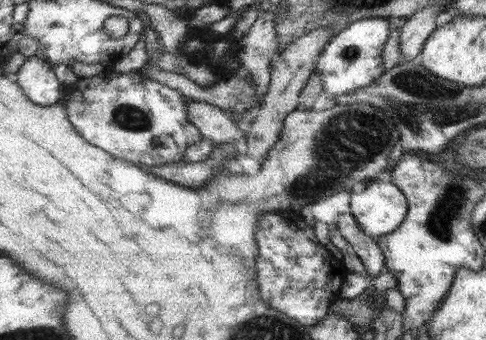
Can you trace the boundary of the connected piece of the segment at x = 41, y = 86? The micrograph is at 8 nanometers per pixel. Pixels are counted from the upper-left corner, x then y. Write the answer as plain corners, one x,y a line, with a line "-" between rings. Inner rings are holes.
31,56
16,72
17,83
35,103
42,106
52,106
61,99
63,84
55,71
54,64
46,62
41,57

